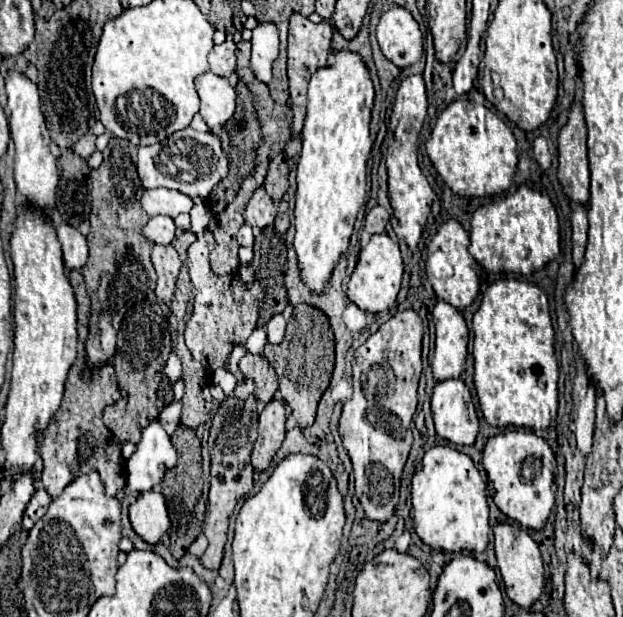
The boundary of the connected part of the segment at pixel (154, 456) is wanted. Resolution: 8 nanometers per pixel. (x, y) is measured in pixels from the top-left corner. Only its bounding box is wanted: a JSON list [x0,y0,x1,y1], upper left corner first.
[125,421,177,493]

